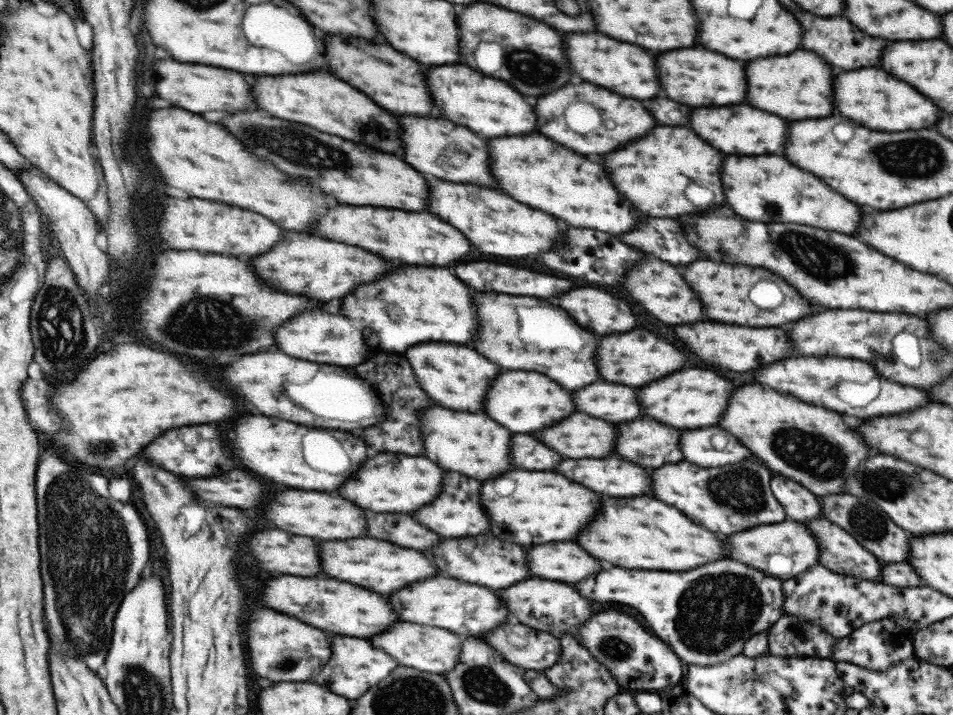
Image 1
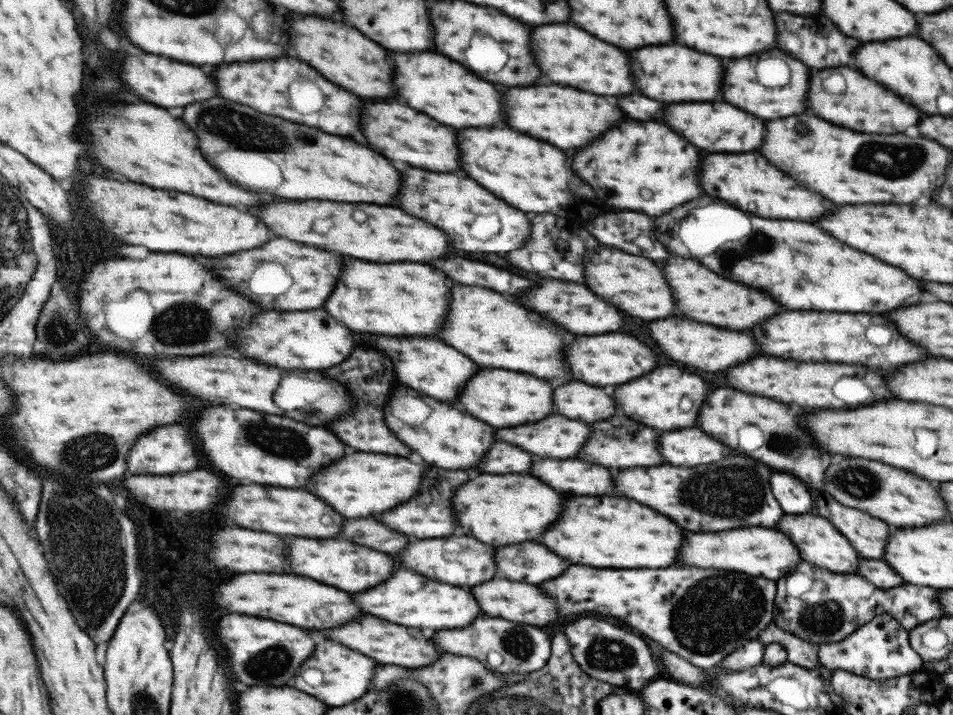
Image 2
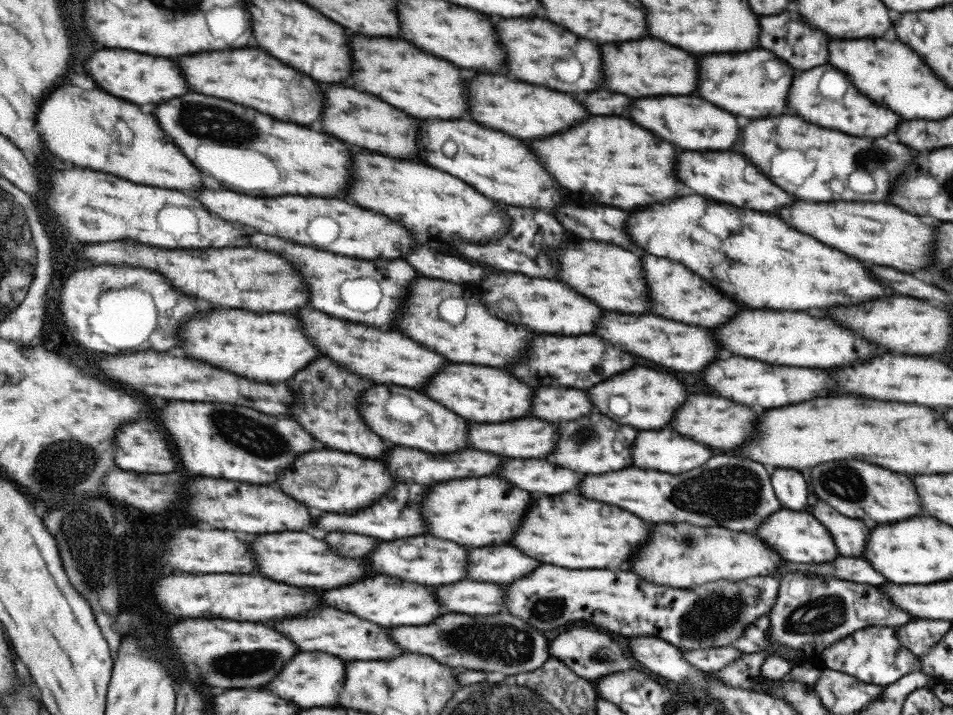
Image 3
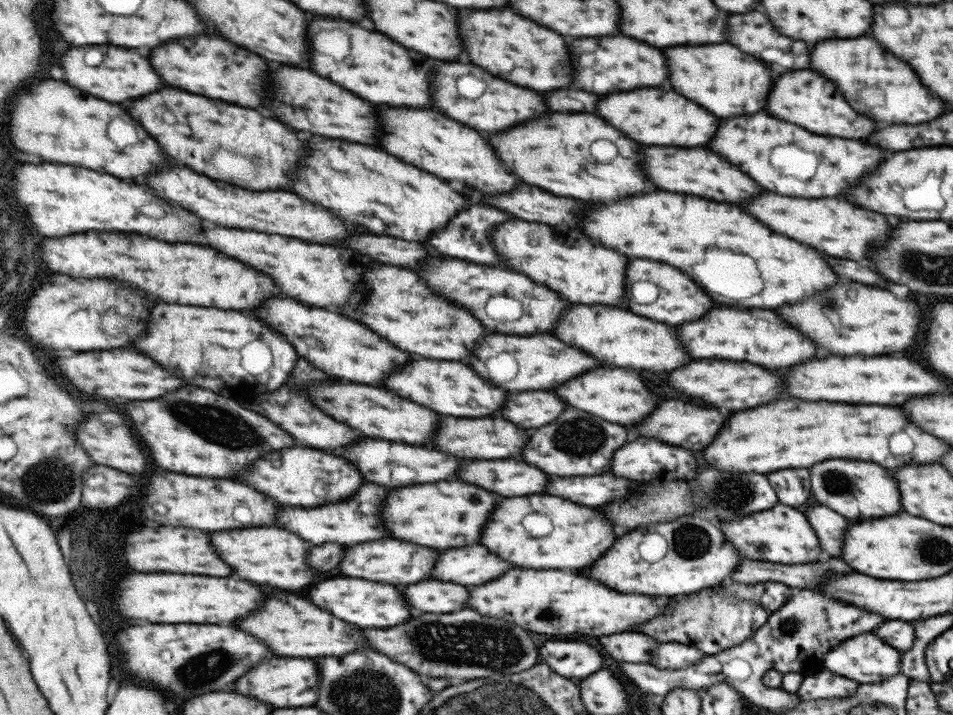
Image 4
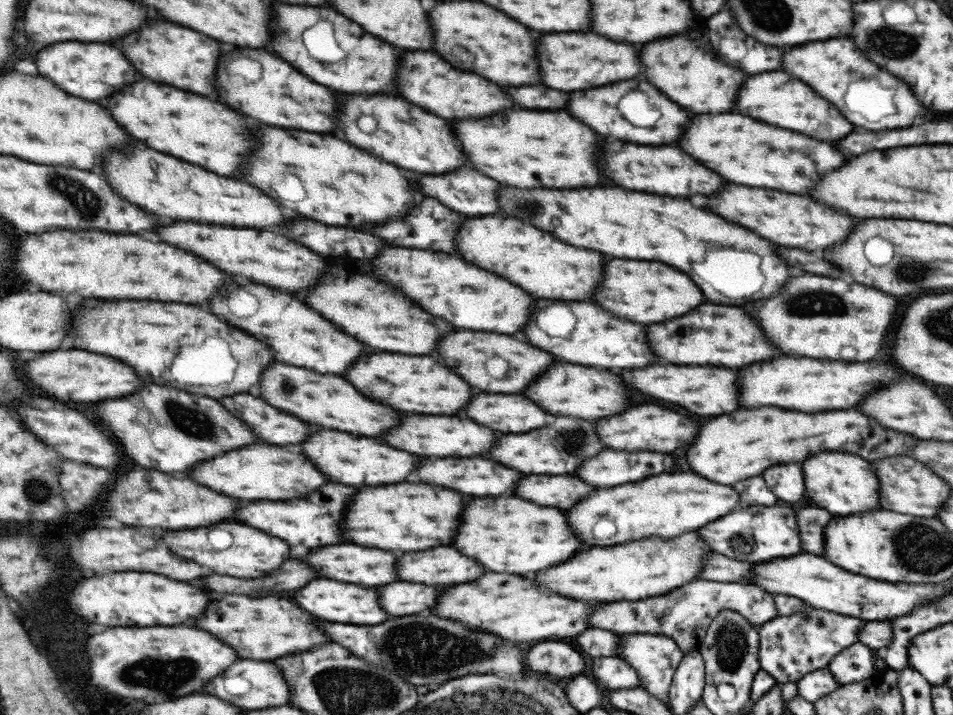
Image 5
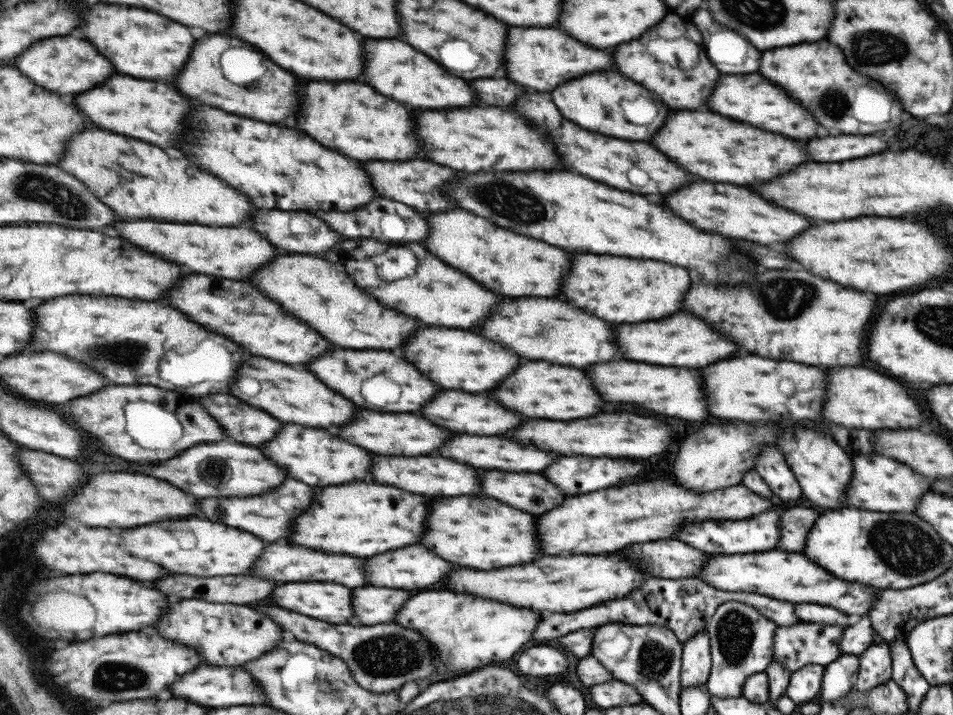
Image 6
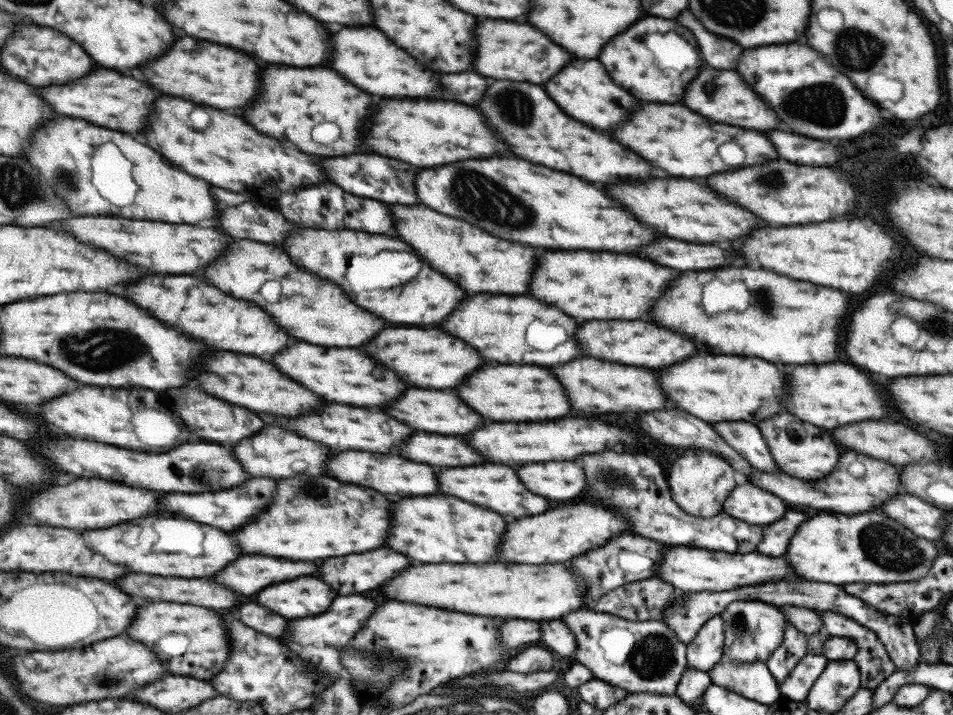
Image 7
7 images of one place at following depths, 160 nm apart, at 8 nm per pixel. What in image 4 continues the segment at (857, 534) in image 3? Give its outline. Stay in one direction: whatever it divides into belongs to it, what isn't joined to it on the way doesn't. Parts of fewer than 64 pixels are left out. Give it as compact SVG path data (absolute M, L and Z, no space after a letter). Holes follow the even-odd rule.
M818 504L811 505L811 508L803 514L807 516L807 522L811 524L811 528L819 540L819 548L831 557L839 557L839 550L843 544L841 542L843 530L847 528L845 520L830 508Z

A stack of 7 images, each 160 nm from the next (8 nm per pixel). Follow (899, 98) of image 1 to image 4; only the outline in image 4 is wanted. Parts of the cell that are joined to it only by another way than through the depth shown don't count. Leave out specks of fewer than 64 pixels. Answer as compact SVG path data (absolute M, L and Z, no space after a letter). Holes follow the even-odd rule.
M795 70L785 72L773 78L771 90L767 92L767 102L763 106L763 112L767 112L773 118L785 120L789 124L801 126L813 134L823 136L837 136L837 138L861 138L874 131L875 124L859 114L855 114L841 94L835 90L832 82L817 76L811 70Z

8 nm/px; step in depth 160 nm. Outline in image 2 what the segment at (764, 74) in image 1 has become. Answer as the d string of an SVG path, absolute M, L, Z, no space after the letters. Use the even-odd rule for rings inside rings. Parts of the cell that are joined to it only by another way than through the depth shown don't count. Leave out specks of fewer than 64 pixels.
M769 48L763 50L759 54L753 54L749 58L735 58L729 60L723 68L723 80L721 80L721 98L733 106L737 106L739 110L745 110L753 116L765 118L765 120L773 120L773 118L783 118L783 116L791 116L791 114L799 114L805 112L805 90L807 90L807 78L809 78L809 70L795 58L787 58L783 52ZM761 58L783 58L789 66L791 66L791 80L785 86L779 88L765 88L757 82L755 78L755 64Z

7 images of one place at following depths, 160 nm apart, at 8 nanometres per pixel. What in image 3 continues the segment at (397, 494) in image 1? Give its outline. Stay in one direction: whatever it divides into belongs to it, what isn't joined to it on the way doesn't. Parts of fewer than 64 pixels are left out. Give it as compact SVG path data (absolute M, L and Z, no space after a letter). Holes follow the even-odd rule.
M317 450L317 452L303 454L303 458L297 458L297 462L291 468L287 468L287 472L283 472L277 484L283 492L303 502L311 510L315 508L325 512L349 514L381 498L383 492L389 490L393 480L389 478L383 464L377 460L359 458L355 454L343 454L339 450L333 450L333 452Z

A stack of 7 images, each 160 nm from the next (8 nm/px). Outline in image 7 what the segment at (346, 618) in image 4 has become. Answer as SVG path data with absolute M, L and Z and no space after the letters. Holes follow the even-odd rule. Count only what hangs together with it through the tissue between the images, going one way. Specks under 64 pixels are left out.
M303 576L261 590L257 600L259 604L275 610L281 616L289 618L307 618L317 616L329 610L337 594L315 576Z

